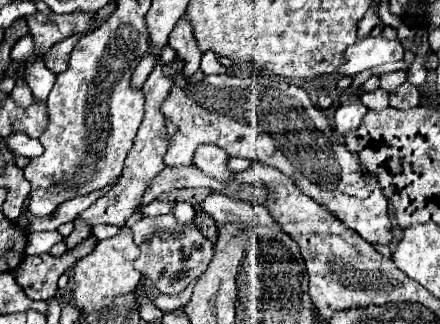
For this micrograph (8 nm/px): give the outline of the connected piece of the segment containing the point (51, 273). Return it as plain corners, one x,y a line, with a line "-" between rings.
86,238
82,244
70,248
62,256
40,254
40,256
26,256
16,272
16,282
22,286
28,298
32,300
50,300
56,294
58,278
74,266
76,260
88,256
96,248
94,238

